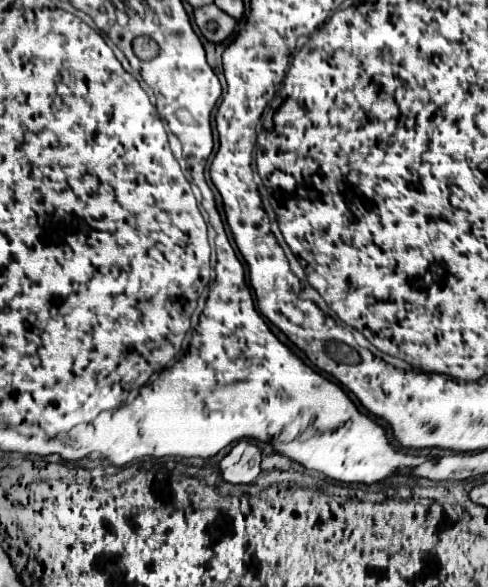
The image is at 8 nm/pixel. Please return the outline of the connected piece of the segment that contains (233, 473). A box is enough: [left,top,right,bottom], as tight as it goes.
[219,442,263,484]

